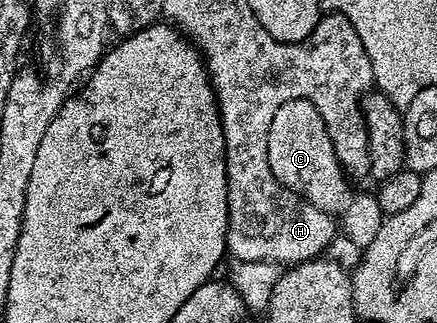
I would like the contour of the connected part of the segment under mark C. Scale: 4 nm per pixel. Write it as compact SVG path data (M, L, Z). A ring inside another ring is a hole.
M291 99L273 114L269 129L268 158L273 176L277 176L283 187L334 216L342 233L353 240L353 244L366 248L373 236L377 236L385 217L379 207L379 199L351 190L352 183L335 154L327 126L310 99Z

